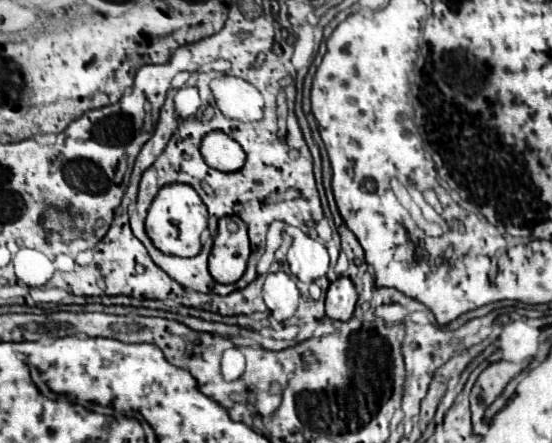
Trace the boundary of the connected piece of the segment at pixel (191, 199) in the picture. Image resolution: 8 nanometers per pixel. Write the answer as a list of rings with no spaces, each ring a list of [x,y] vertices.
[[[173,183],[163,187],[155,201],[151,203],[151,209],[147,213],[145,229],[147,235],[151,237],[153,245],[167,253],[167,255],[177,255],[177,257],[195,257],[201,251],[201,231],[207,227],[207,207],[197,195],[197,191],[191,185],[183,183]]]

